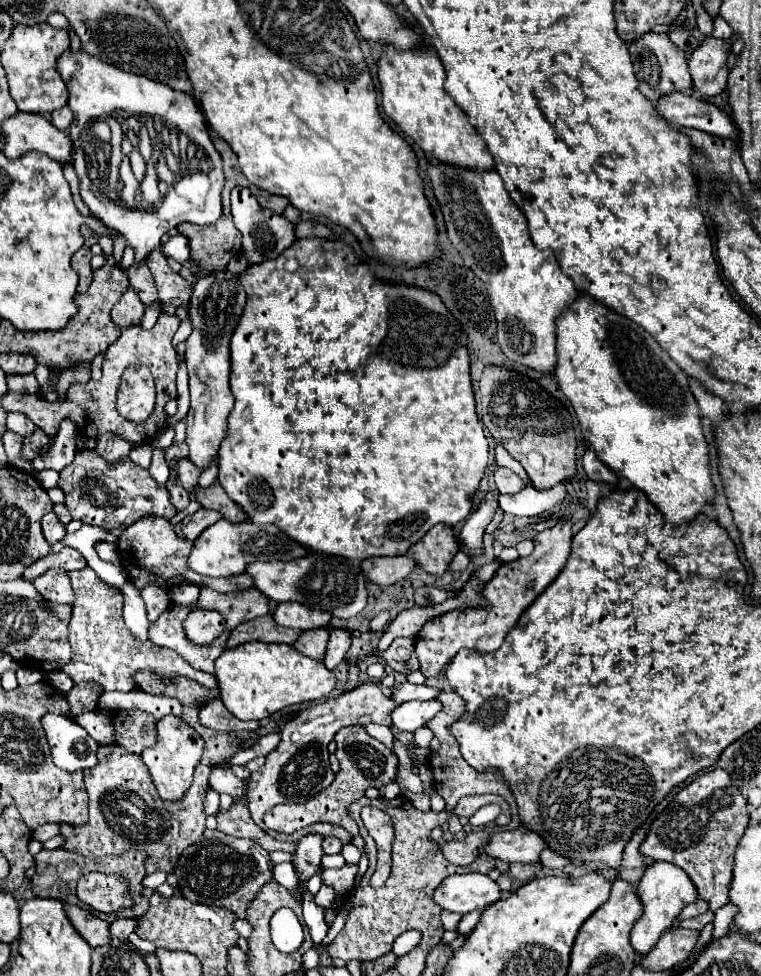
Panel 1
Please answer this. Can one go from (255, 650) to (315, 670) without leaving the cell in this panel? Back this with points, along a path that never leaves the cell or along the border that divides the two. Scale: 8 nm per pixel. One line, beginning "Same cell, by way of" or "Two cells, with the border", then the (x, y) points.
Same cell, by way of (258, 655), (274, 668)

